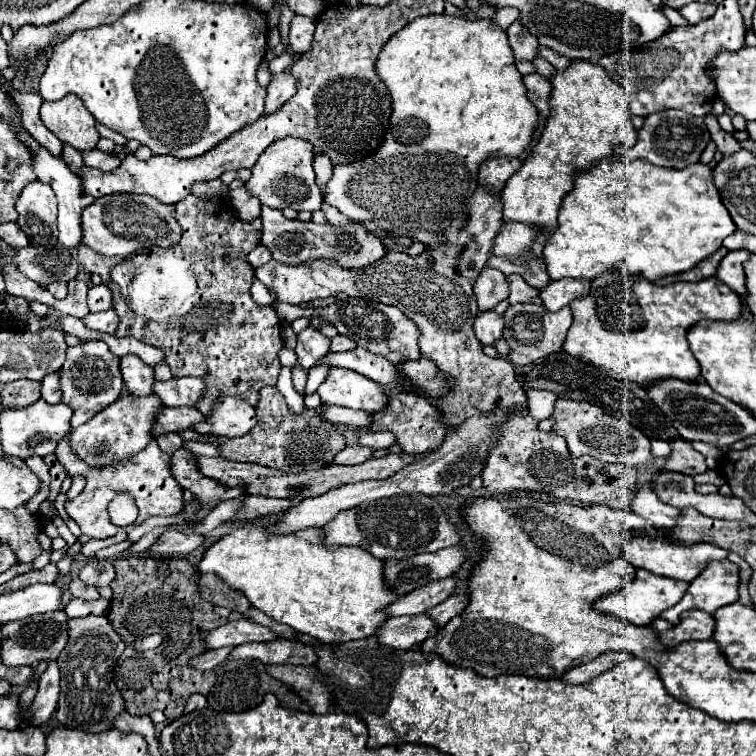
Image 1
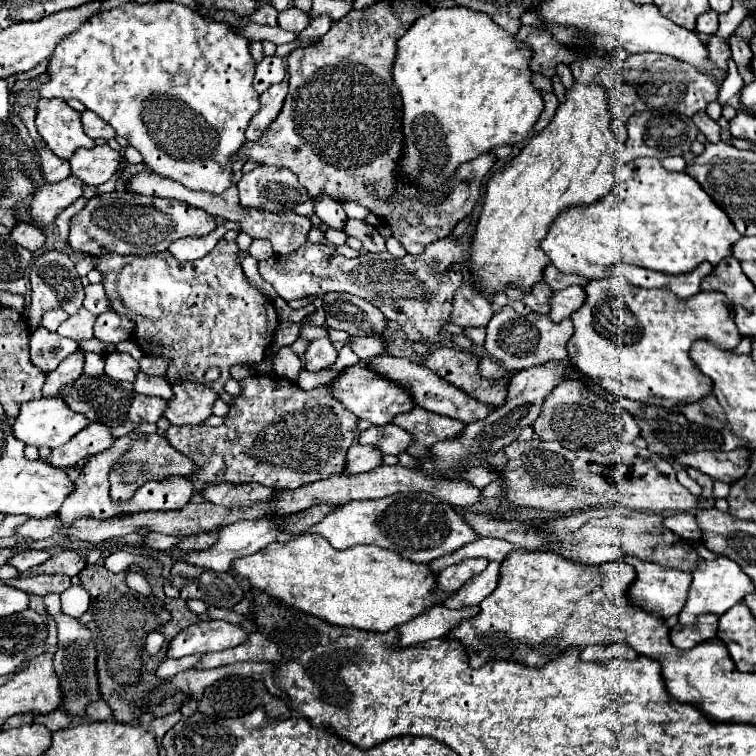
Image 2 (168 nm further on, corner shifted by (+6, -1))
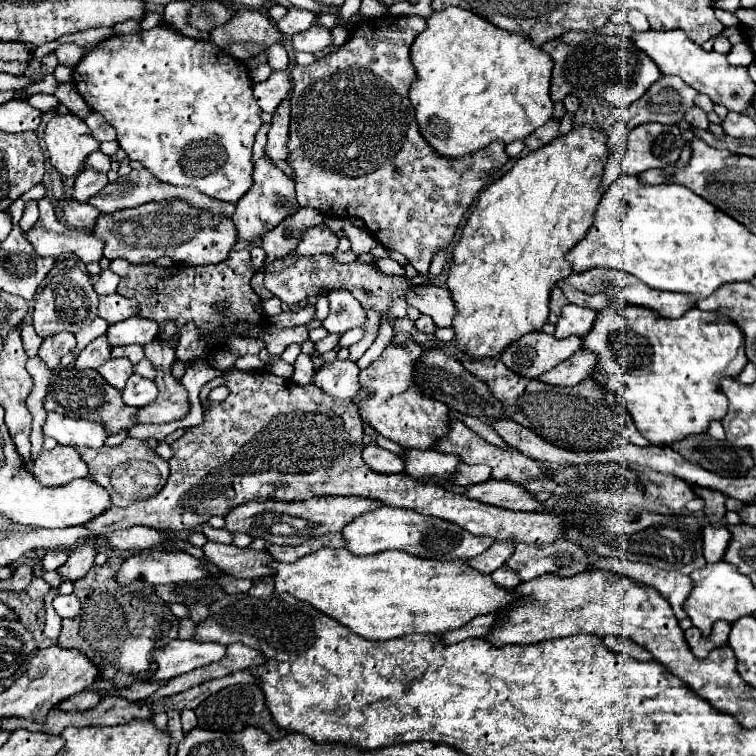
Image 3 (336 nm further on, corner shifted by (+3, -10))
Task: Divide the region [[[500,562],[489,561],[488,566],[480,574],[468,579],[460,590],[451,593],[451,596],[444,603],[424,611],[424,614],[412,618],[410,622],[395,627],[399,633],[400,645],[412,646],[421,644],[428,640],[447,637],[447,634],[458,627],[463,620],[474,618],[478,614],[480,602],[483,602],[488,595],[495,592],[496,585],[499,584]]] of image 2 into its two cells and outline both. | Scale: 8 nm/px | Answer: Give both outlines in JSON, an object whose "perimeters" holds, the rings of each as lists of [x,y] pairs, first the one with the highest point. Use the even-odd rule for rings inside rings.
{"perimeters":[[[[489,561],[485,570],[468,579],[460,590],[451,593],[451,596],[444,601],[444,606],[459,609],[480,605],[488,595],[495,592],[496,585],[499,584],[500,567],[500,562]]],[[[442,603],[412,618],[410,622],[395,627],[395,630],[399,633],[400,645],[421,644],[428,640],[447,637],[447,634],[458,627],[463,620],[474,618],[478,611],[479,605],[451,609]]]]}

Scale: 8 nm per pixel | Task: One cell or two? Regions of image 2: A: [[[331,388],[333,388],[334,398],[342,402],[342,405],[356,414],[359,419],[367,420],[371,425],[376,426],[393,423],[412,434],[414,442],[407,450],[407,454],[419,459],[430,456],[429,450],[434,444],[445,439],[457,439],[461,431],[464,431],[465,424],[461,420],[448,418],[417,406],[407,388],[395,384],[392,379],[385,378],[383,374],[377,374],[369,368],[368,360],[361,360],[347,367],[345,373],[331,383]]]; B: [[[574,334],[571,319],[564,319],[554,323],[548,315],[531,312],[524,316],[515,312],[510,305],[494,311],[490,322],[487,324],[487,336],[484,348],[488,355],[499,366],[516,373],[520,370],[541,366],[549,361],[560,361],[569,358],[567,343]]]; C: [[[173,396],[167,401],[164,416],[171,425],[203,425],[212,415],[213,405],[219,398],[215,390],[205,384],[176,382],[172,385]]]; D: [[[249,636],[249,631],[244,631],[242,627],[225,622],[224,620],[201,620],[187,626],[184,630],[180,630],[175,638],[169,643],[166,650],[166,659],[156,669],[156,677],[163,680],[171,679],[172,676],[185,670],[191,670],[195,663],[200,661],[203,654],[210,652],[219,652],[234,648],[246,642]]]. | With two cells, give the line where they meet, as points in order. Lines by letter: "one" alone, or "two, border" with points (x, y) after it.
A: two, border (416, 406), (408, 411), (399, 413), (392, 420), (393, 422)
B: one
C: one
D: two, border (200, 655), (196, 653), (166, 659)

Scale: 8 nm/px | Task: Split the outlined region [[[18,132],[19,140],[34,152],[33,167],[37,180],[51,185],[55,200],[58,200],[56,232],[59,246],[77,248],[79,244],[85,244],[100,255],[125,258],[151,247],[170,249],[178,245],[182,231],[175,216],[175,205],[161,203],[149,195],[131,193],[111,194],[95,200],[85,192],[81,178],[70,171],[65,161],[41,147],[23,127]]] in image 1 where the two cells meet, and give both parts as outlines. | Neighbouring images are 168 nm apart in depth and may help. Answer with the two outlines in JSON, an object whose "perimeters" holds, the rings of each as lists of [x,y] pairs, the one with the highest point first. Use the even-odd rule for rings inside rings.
{"perimeters":[[[[20,127],[18,132],[19,140],[23,141],[23,144],[29,145],[31,152],[34,152],[33,167],[36,173],[35,175],[37,175],[38,178],[37,180],[42,181],[43,184],[51,185],[51,189],[54,189],[55,200],[58,200],[56,226],[57,244],[65,248],[77,248],[78,245],[81,244],[83,236],[82,212],[85,207],[92,204],[95,198],[85,192],[82,187],[81,178],[78,178],[74,172],[72,173],[72,171],[70,171],[65,161],[55,155],[51,155],[46,148],[41,147],[23,127]]],[[[111,194],[94,200],[82,212],[82,241],[95,253],[125,258],[151,247],[170,249],[181,239],[182,231],[175,216],[175,205],[161,203],[149,195]]]]}

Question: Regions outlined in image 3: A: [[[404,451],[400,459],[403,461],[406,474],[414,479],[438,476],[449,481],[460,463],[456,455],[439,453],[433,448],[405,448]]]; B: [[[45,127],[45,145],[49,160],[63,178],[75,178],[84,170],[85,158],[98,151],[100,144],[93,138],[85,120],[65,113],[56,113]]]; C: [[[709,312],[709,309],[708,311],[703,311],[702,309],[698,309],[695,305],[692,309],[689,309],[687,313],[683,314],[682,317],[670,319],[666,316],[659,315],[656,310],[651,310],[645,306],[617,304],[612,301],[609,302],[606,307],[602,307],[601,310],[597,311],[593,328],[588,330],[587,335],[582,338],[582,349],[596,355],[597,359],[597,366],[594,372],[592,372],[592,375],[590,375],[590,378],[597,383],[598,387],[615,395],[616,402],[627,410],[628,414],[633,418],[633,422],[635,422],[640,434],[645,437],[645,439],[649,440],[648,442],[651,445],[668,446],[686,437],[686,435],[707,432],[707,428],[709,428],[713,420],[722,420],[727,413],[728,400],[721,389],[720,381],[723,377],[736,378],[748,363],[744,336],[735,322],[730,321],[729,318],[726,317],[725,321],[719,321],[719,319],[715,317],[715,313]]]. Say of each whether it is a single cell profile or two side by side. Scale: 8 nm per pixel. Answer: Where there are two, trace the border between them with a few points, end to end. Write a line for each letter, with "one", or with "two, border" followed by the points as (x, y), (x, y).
A: one
B: one
C: one

